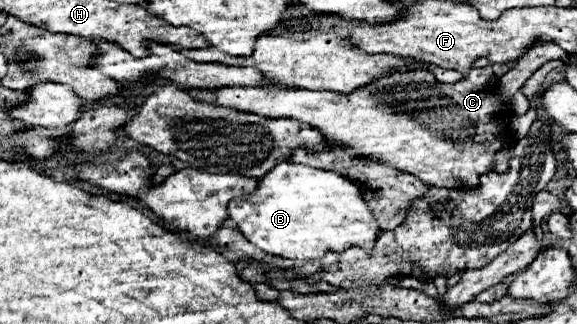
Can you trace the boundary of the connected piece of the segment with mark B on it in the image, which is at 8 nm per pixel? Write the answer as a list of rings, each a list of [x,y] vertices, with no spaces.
[[[282,161],[274,165],[262,179],[258,179],[252,193],[244,195],[246,201],[230,201],[228,217],[236,223],[238,231],[256,247],[270,255],[296,259],[296,261],[310,261],[318,259],[328,251],[344,251],[352,245],[372,249],[374,239],[380,233],[376,219],[372,217],[370,209],[362,201],[360,189],[346,177],[340,177],[332,171],[314,169],[308,165],[296,165],[290,161]]]

